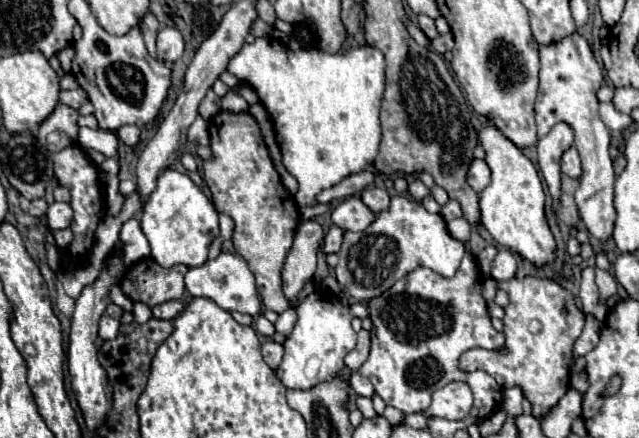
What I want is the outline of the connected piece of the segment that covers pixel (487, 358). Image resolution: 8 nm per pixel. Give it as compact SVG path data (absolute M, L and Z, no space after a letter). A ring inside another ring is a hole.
M512 278L498 282L502 290L508 292L508 306L504 308L504 334L508 356L498 350L490 351L474 348L460 356L462 370L484 370L502 388L522 386L524 396L532 404L532 416L542 418L570 388L570 360L572 344L584 328L584 314L574 306L574 298L558 282L550 278ZM568 306L568 312L564 312Z

